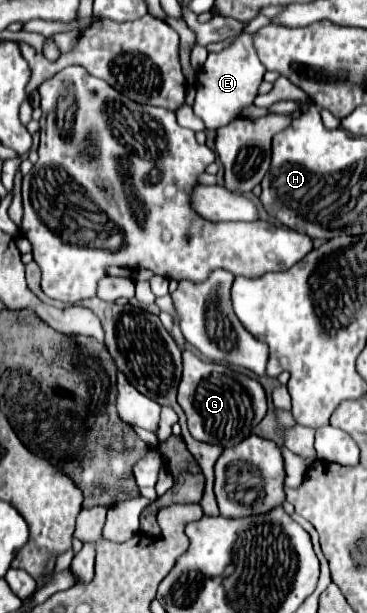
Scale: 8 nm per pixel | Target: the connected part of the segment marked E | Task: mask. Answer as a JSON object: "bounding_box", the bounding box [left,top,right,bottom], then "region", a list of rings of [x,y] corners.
{"bounding_box":[194,33,266,131],"region":[[[242,33],[226,49],[218,53],[210,53],[206,63],[200,67],[196,77],[194,113],[204,121],[206,129],[216,131],[218,127],[228,125],[230,121],[238,119],[242,107],[254,103],[254,97],[258,95],[258,85],[262,83],[264,73],[266,73],[266,67],[260,63],[254,51],[254,35]]]}

